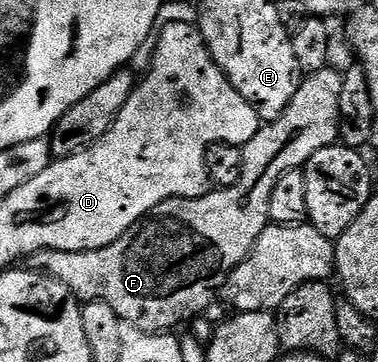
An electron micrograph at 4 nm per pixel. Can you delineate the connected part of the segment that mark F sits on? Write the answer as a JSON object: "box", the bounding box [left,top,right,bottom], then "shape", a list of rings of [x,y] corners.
{"box":[25,65,342,333],"shape":[[[329,65],[322,67],[317,73],[306,76],[300,82],[297,93],[293,93],[293,101],[289,101],[289,105],[281,113],[281,117],[264,122],[259,128],[257,137],[253,137],[253,141],[246,143],[243,148],[243,168],[241,169],[241,181],[237,181],[237,185],[232,187],[224,187],[222,189],[208,190],[206,195],[197,197],[196,199],[170,199],[161,205],[153,208],[148,215],[144,215],[141,221],[137,221],[128,229],[121,237],[117,237],[117,241],[113,241],[113,245],[102,247],[101,249],[93,249],[92,251],[38,251],[35,255],[28,255],[25,263],[32,271],[41,271],[43,274],[53,277],[57,281],[61,281],[67,286],[75,298],[83,303],[91,303],[95,299],[105,301],[105,305],[110,305],[113,313],[117,313],[117,317],[125,323],[131,323],[137,329],[142,331],[158,331],[160,333],[171,333],[179,327],[183,322],[194,320],[196,317],[204,314],[203,310],[210,305],[214,299],[217,299],[217,292],[222,288],[224,277],[236,267],[241,265],[241,261],[253,249],[253,245],[257,241],[257,237],[261,237],[261,233],[269,225],[269,197],[273,193],[273,185],[277,185],[277,177],[281,177],[281,173],[286,171],[298,171],[306,168],[307,162],[313,157],[313,153],[317,153],[326,147],[336,146],[339,139],[339,110],[341,109],[341,81],[342,74],[333,70]]]}

